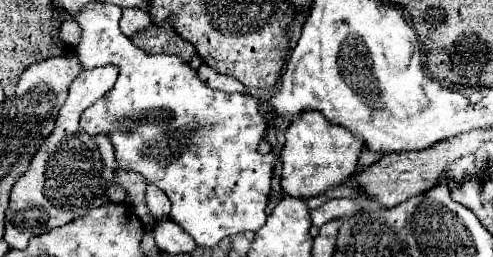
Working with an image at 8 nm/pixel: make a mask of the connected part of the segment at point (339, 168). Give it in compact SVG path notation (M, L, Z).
M304 112L286 130L286 142L280 152L282 160L282 190L292 198L314 198L326 190L340 186L358 172L358 158L364 142L352 136L342 126L328 122L320 112Z

